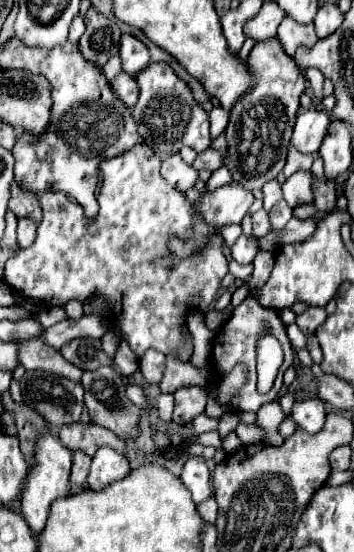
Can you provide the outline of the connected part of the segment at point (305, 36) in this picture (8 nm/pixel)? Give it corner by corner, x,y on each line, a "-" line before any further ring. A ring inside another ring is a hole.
284,17
284,21
280,23
278,27
278,41
282,43
284,51
294,57
296,49
300,45
306,45
306,47
312,47
316,45
318,37
316,37
316,29
314,29
314,23
308,23
308,25
300,25
296,23
292,17

